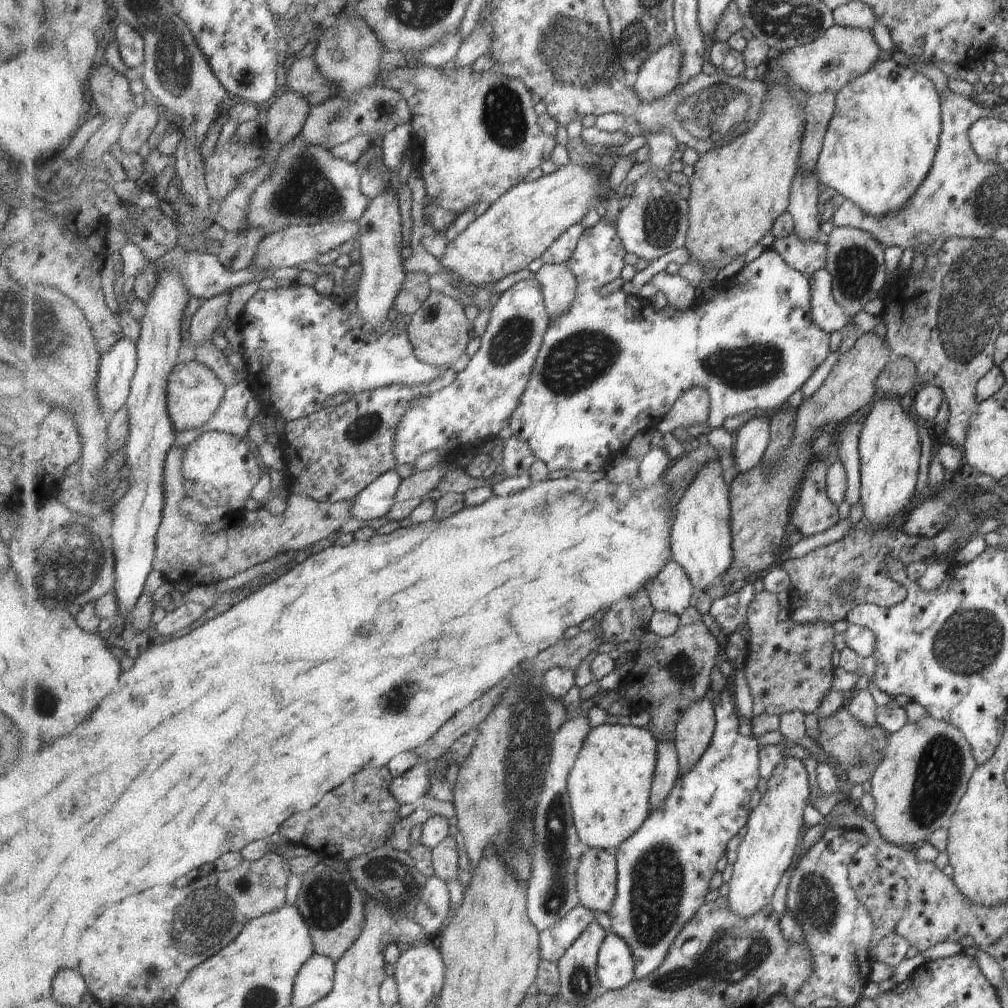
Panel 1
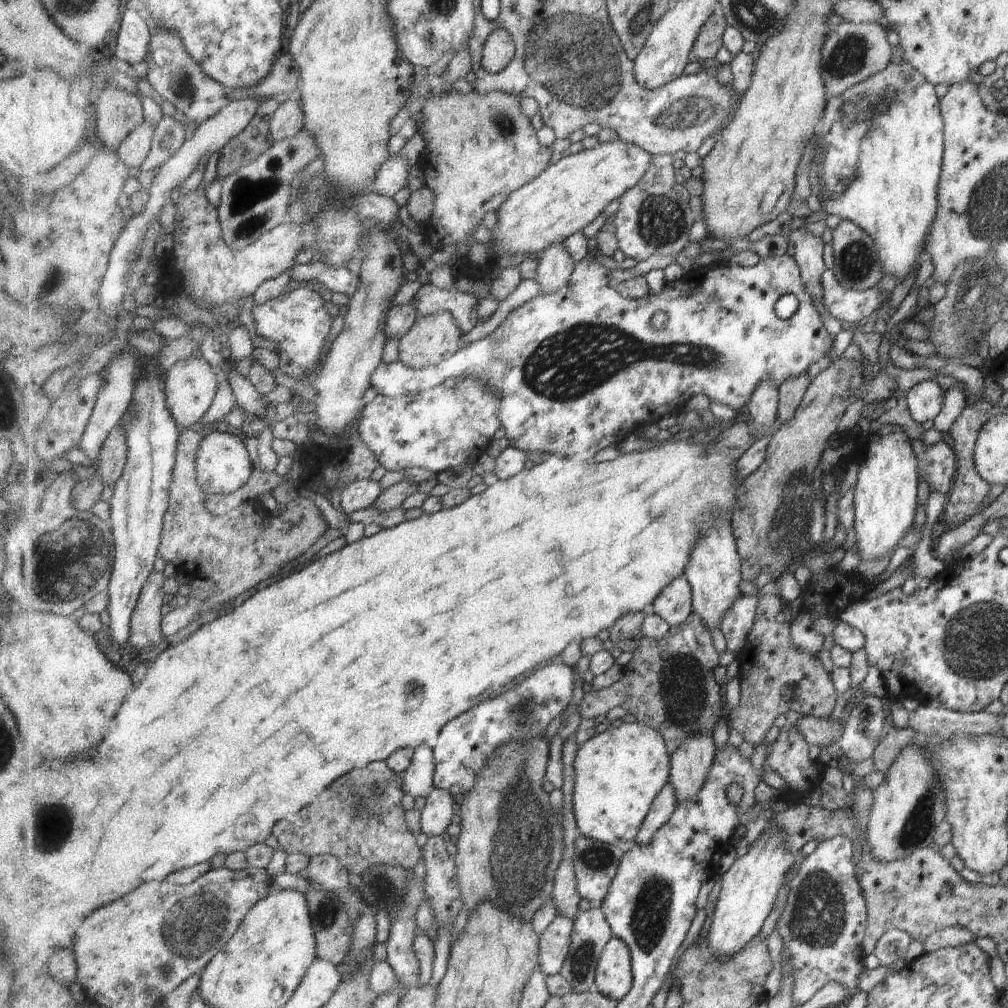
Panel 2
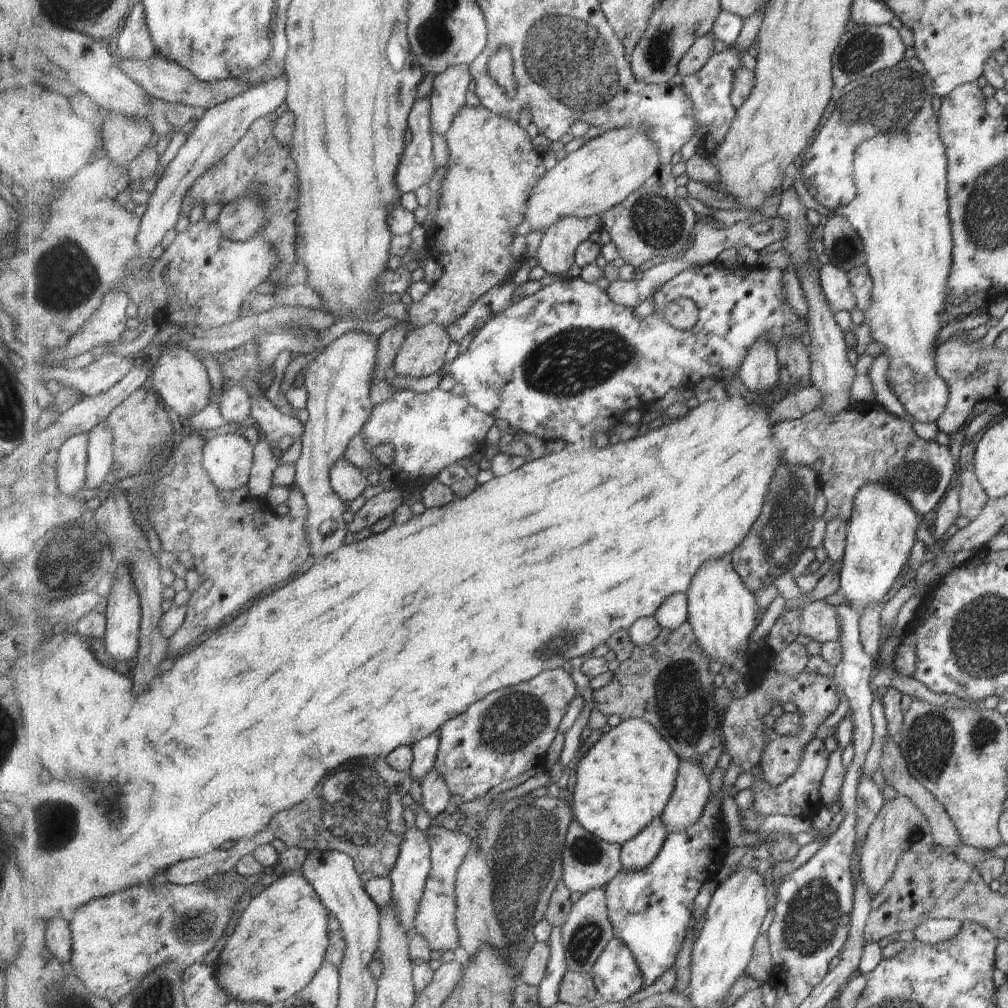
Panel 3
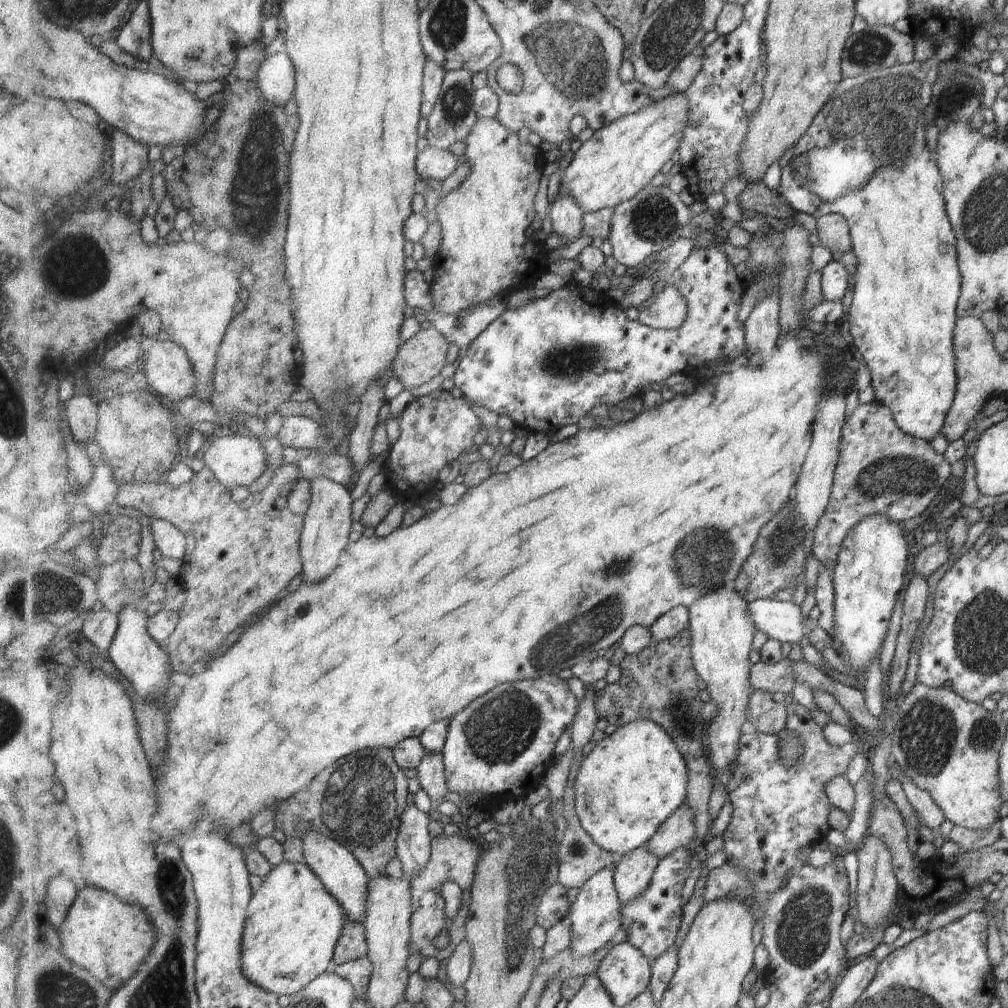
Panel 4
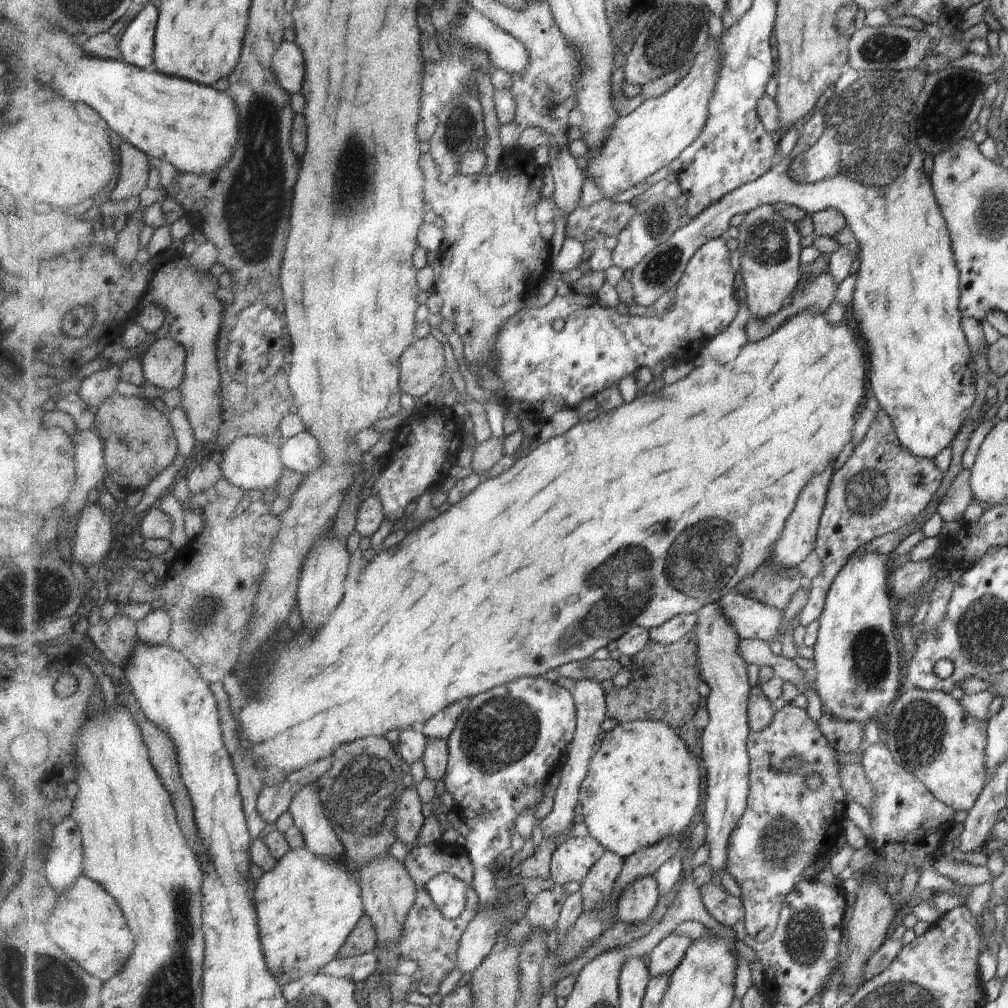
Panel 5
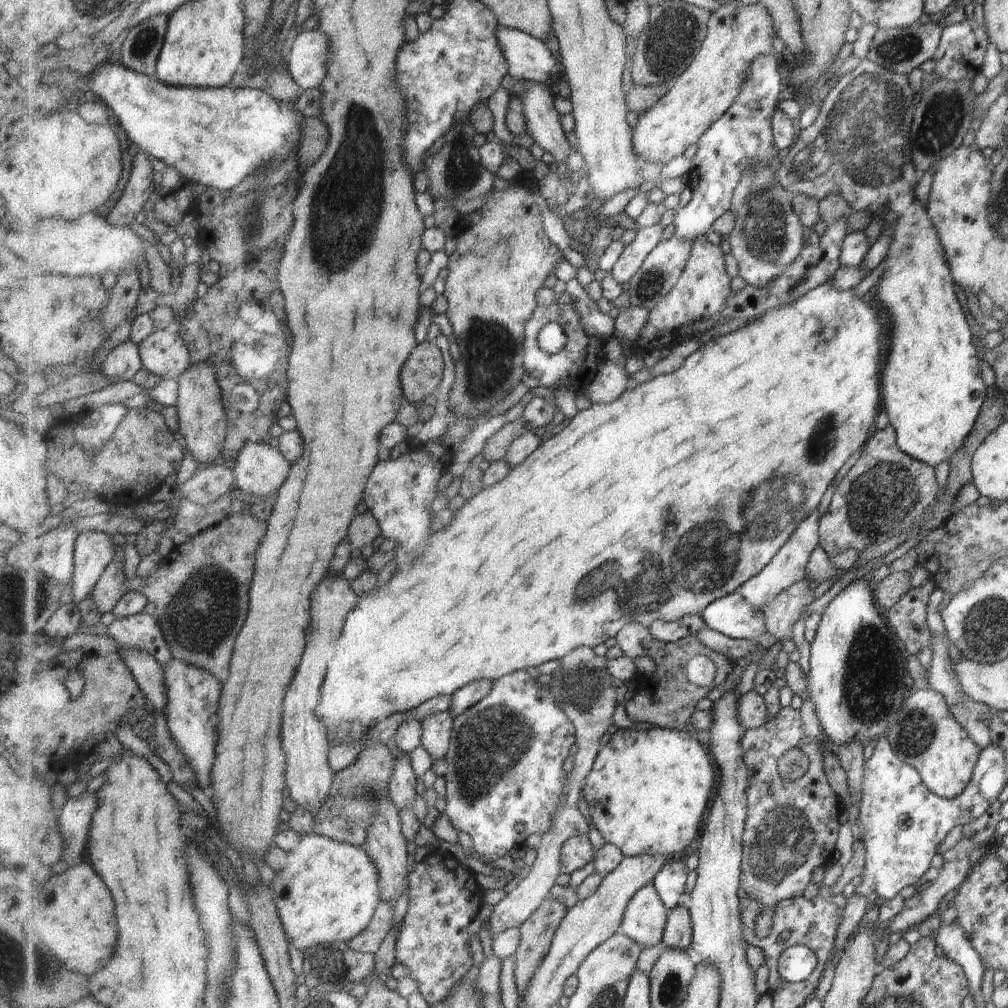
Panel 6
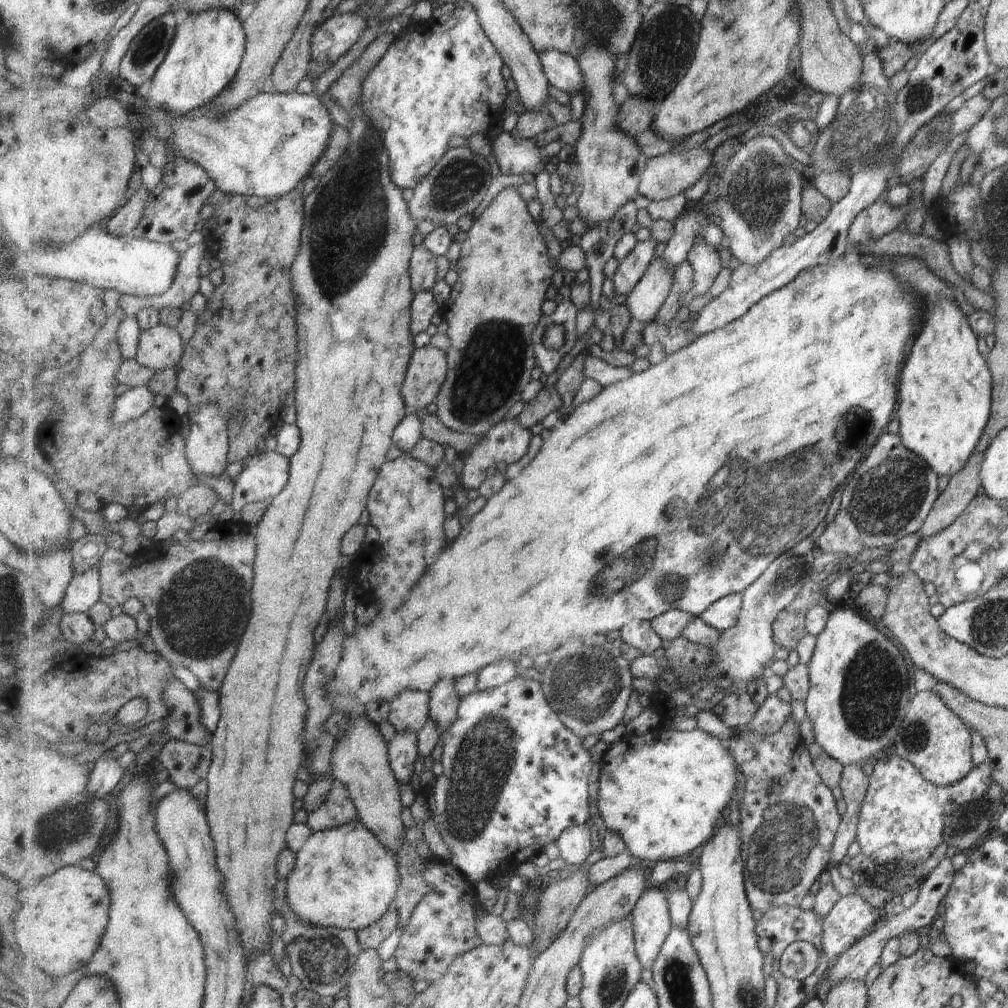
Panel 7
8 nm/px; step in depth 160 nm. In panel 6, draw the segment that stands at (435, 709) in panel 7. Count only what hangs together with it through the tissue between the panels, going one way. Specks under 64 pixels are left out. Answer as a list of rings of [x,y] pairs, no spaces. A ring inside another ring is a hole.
[[[445,711],[428,716],[428,719],[422,724],[422,746],[429,751],[435,762],[441,760],[448,753],[453,734],[454,718],[451,711]]]

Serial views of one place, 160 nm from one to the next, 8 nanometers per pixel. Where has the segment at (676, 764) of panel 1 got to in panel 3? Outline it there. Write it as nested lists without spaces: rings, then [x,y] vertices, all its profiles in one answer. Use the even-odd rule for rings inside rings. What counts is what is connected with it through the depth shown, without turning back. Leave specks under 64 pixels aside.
[[[659,816],[659,820],[651,822],[643,833],[633,838],[622,847],[622,872],[627,870],[645,870],[661,853],[667,839],[667,828]]]

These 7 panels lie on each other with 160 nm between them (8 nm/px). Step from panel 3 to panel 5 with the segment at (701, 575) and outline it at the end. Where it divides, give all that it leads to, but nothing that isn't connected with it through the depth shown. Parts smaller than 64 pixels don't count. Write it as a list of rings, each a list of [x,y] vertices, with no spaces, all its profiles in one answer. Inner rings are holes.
[[[718,603],[705,605],[698,613],[698,626],[695,630],[698,638],[698,657],[704,682],[710,693],[707,697],[706,709],[710,714],[707,728],[699,733],[703,737],[703,770],[705,775],[702,813],[700,817],[706,822],[708,831],[706,840],[709,843],[709,859],[711,881],[719,881],[713,872],[725,869],[729,865],[729,842],[731,833],[742,820],[748,807],[750,797],[750,754],[747,741],[752,733],[748,721],[748,702],[751,694],[746,659],[740,650],[741,637],[727,617],[724,617]]]

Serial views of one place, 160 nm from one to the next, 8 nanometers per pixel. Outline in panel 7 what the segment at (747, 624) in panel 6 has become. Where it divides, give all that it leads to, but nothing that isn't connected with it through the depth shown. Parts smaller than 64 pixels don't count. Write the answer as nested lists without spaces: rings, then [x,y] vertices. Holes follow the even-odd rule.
[[[741,593],[721,598],[703,612],[702,618],[709,626],[723,632],[737,624],[742,614],[743,604]]]

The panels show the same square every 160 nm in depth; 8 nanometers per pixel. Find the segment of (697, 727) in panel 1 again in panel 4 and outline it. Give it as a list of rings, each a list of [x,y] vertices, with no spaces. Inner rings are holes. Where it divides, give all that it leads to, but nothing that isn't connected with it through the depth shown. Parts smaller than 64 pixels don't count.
[[[689,802],[679,808],[651,838],[647,844],[649,850],[659,858],[669,857],[675,851],[682,848],[689,848],[695,843],[695,814],[689,806]]]

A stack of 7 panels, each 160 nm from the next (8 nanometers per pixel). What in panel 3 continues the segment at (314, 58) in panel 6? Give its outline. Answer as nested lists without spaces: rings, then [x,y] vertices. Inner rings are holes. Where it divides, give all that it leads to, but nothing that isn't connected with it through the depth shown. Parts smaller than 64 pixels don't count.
[[[285,72],[275,74],[275,76],[267,78],[267,82],[259,82],[259,86],[247,90],[236,99],[207,109],[207,114],[198,120],[186,143],[166,166],[166,171],[160,178],[157,189],[151,194],[151,204],[143,216],[142,232],[139,236],[142,246],[139,248],[141,259],[149,258],[153,254],[153,250],[163,242],[163,238],[167,238],[167,232],[175,230],[175,226],[179,226],[179,218],[183,218],[183,202],[187,202],[187,194],[191,195],[191,188],[195,186],[195,182],[198,182],[199,178],[202,178],[203,174],[211,169],[211,166],[215,166],[217,162],[221,161],[221,158],[230,154],[235,144],[247,134],[247,130],[250,130],[257,120],[275,114],[275,110],[279,106],[287,104],[290,93],[287,80],[289,78]]]

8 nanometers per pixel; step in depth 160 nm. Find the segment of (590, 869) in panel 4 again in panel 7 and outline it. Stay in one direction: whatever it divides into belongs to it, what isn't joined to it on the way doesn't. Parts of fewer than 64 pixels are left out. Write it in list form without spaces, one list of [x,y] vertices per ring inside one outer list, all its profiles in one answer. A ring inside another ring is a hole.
[[[590,822],[580,826],[571,826],[571,829],[559,838],[557,844],[560,856],[569,866],[583,864],[593,852],[593,840],[591,840],[589,826],[591,826]]]

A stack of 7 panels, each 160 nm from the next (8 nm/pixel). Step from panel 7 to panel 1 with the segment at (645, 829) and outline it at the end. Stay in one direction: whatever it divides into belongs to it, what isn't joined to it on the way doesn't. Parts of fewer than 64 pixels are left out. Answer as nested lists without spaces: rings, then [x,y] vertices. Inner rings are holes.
[[[617,723],[602,724],[592,729],[568,778],[574,823],[583,846],[606,851],[616,850],[642,828],[652,810],[650,792],[657,768],[658,742],[647,727],[623,726]]]

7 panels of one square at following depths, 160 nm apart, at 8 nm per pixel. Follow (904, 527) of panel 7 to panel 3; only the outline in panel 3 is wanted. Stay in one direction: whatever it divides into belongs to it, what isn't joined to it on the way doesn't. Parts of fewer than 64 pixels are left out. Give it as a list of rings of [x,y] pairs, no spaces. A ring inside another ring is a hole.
[[[877,402],[854,403],[852,406],[847,406],[843,412],[835,414],[833,418],[823,418],[815,410],[802,418],[779,423],[779,426],[775,426],[774,432],[775,442],[783,446],[783,454],[789,464],[795,464],[795,454],[803,454],[803,452],[815,452],[815,458],[823,462],[819,472],[819,490],[823,492],[825,500],[825,512],[822,516],[825,522],[832,518],[847,521],[853,512],[854,498],[863,486],[870,484],[881,484],[891,488],[895,494],[899,494],[899,498],[907,502],[907,506],[911,506],[911,510],[918,517],[931,515],[953,483],[956,473],[956,462],[946,446],[939,446],[935,441],[925,442],[918,438],[906,415],[893,414],[887,408],[879,406]]]

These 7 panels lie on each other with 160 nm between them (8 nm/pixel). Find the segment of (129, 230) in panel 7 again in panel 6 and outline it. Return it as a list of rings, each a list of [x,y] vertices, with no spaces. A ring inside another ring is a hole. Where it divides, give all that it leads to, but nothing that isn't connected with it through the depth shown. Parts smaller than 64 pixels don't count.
[[[143,150],[137,152],[132,160],[128,183],[107,215],[109,223],[116,227],[125,227],[125,224],[136,222],[137,214],[143,210],[154,187],[157,187],[155,173],[147,160],[147,154]]]

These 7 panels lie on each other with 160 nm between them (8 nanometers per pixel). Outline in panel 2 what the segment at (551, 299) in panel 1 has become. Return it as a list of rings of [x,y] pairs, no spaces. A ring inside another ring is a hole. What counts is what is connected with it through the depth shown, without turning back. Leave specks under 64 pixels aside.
[[[559,243],[546,248],[541,253],[536,282],[539,292],[552,295],[565,288],[572,277],[576,261],[565,248],[564,243]]]

